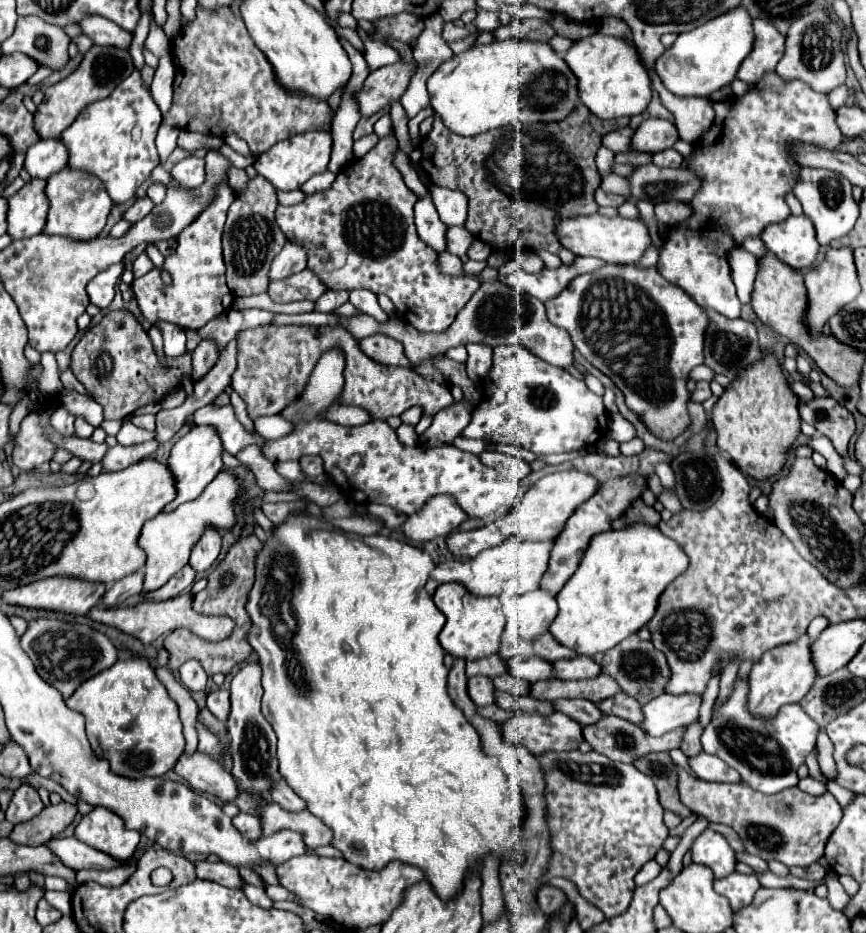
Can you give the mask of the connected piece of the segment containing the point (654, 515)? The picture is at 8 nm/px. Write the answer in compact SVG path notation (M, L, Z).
M640 497L632 501L632 505L628 507L628 511L624 515L620 515L614 523L612 523L612 529L620 529L620 527L626 527L628 523L634 523L634 521L646 521L646 523L652 523L652 525L658 525L660 523L660 513L654 509L654 507L648 507Z

